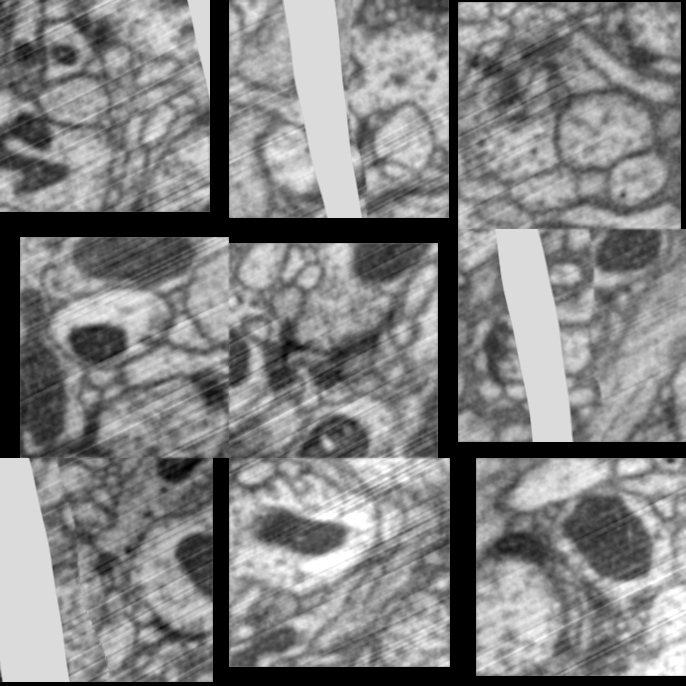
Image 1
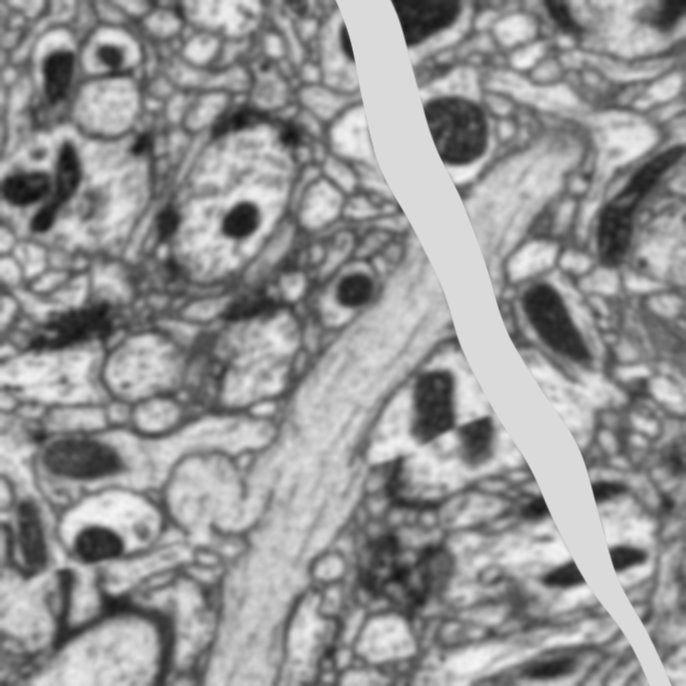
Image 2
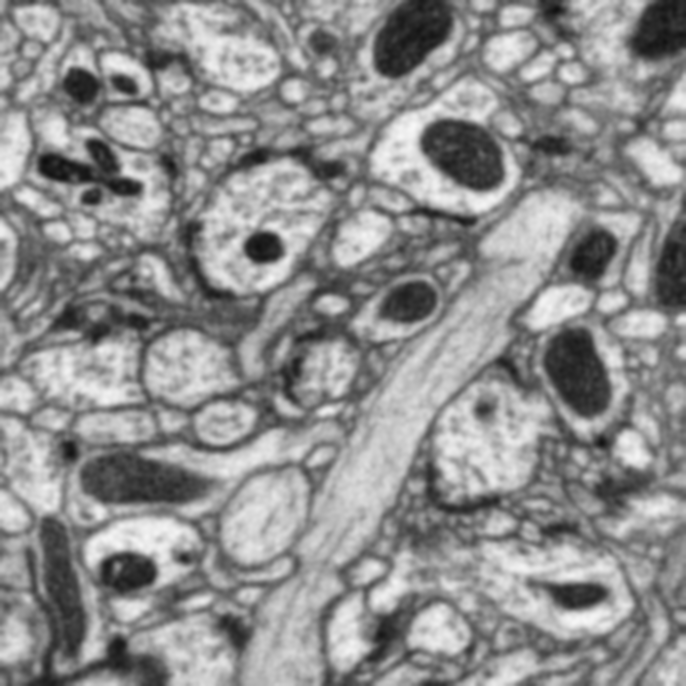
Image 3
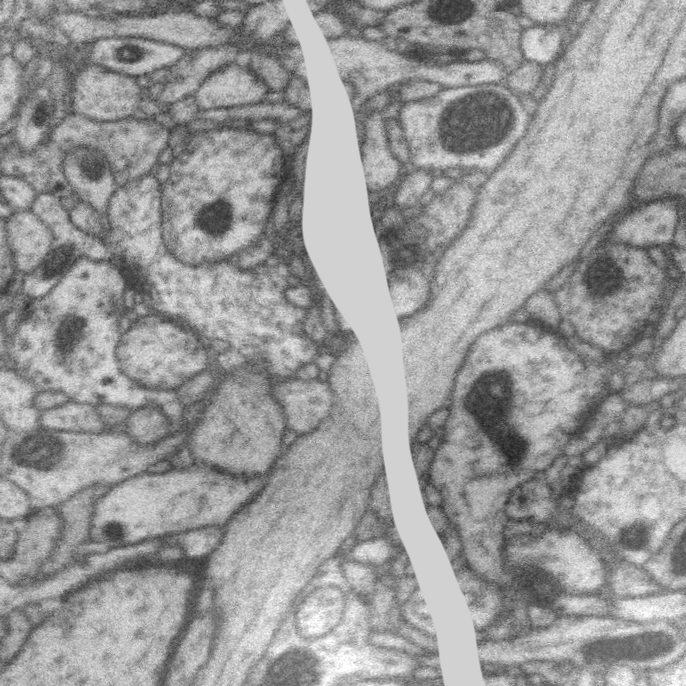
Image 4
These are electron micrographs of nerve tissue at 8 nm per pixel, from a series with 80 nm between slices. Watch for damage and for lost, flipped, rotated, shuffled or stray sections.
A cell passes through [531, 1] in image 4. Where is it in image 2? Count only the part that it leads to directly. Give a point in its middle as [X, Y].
[521, 27]

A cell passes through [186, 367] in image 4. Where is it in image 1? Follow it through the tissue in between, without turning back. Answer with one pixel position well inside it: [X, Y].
[599, 130]

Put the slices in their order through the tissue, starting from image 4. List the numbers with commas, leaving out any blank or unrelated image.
4, 2, 3, 1

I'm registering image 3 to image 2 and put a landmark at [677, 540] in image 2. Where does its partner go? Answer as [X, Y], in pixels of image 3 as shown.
[652, 574]

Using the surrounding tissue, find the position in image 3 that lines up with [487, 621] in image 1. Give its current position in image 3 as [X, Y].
[455, 438]

